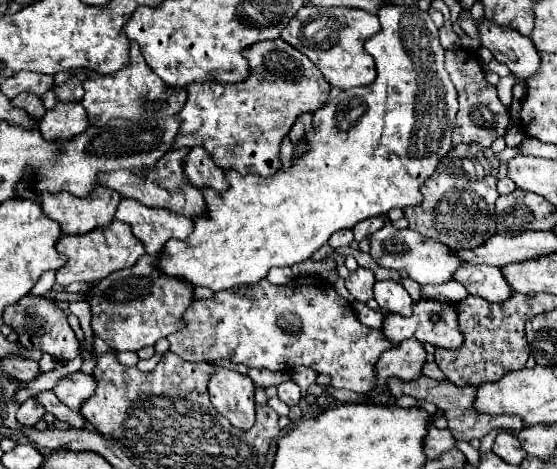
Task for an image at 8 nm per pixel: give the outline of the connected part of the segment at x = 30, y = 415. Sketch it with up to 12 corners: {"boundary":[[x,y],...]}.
{"boundary":[[34,399],[22,403],[22,425],[36,425],[46,413]]}

